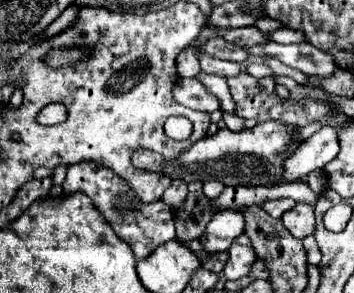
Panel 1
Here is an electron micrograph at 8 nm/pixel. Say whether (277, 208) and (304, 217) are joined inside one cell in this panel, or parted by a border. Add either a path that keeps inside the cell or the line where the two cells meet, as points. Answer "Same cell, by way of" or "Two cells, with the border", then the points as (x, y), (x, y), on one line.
Two cells, with the border (281, 220), (281, 217), (284, 217), (284, 214), (286, 212), (289, 212), (289, 209), (295, 208), (297, 203)

